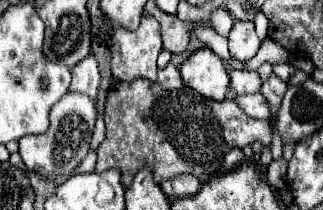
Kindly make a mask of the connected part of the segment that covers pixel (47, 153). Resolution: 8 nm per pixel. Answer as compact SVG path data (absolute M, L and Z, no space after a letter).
M67 93L53 109L51 109L51 127L47 133L41 135L25 135L19 141L19 155L25 163L25 167L45 179L51 177L69 177L79 163L89 153L89 143L95 127L95 103L87 95L79 93Z

